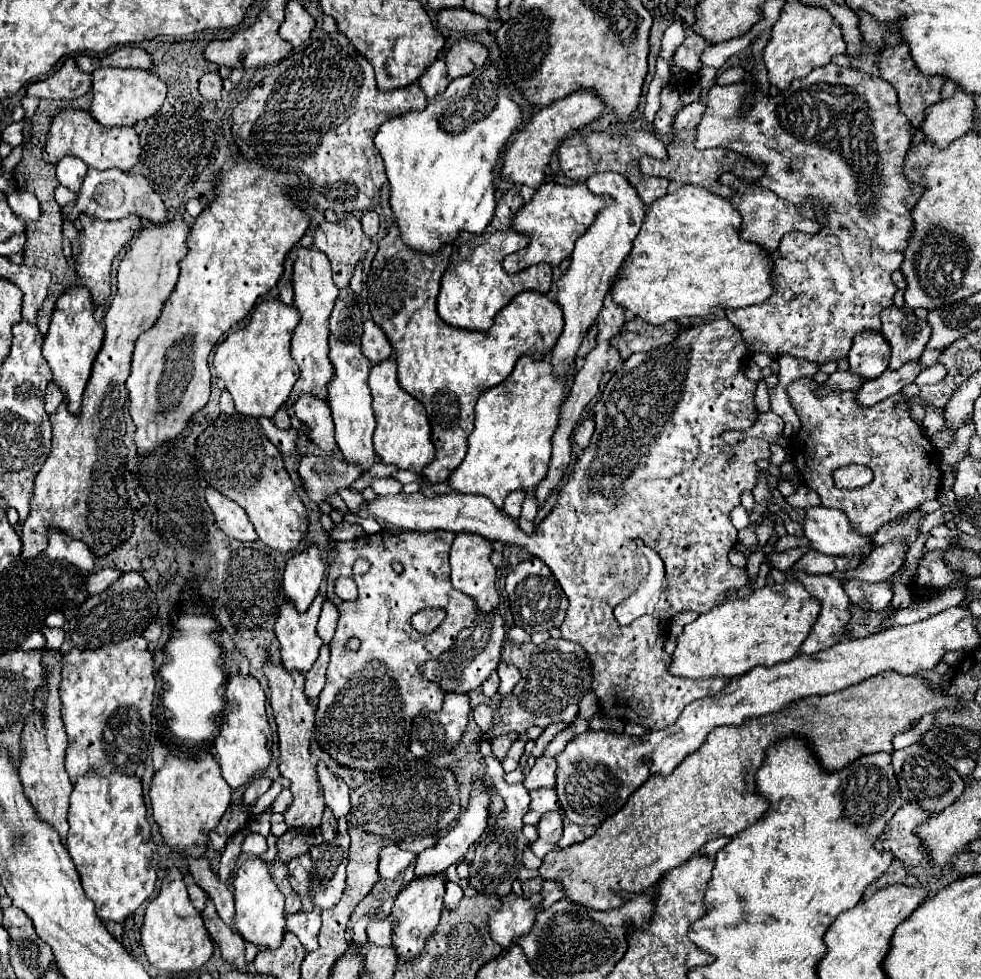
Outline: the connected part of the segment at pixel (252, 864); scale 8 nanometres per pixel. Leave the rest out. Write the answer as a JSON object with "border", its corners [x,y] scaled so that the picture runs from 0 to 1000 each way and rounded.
{"border":[[[255,877],[247,882],[236,898],[239,904],[239,922],[241,922],[241,933],[239,933],[239,951],[247,955],[249,961],[259,963],[269,969],[281,969],[287,963],[290,955],[290,914],[283,910],[279,904],[273,884],[269,884],[265,877]]]}

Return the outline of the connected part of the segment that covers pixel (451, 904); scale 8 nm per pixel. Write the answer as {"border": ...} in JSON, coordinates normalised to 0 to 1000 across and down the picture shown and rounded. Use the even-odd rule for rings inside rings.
{"border":[[[457,900],[455,904],[455,914],[453,914],[453,931],[465,931],[469,918],[471,918],[471,906],[463,900]]]}

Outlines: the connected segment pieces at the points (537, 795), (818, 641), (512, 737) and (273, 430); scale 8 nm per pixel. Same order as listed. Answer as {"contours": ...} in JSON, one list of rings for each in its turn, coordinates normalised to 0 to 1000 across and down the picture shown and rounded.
{"contours":[[[[565,806],[540,808],[540,814],[542,814],[542,818],[540,818],[538,830],[534,832],[534,841],[546,843],[557,828],[567,828],[567,826],[571,826],[571,822],[569,822],[569,812],[567,812]]],[[[809,583],[809,589],[820,596],[830,610],[838,614],[838,624],[828,640],[828,649],[818,657],[815,667],[834,667],[860,653],[860,638],[866,632],[866,612],[858,602],[858,596],[850,587],[824,587],[822,583]]],[[[516,749],[516,751],[504,753],[504,755],[499,757],[504,771],[506,771],[508,775],[514,775],[514,773],[516,773],[516,767],[518,767],[518,763],[520,763],[524,757],[526,757],[526,749]]],[[[265,426],[263,432],[265,432],[265,436],[269,438],[271,446],[273,446],[285,461],[296,463],[296,461],[302,459],[304,440],[300,440],[300,438],[292,438],[292,440],[290,440],[290,438],[283,438],[283,436],[277,432],[277,428],[273,428],[273,426]]]]}

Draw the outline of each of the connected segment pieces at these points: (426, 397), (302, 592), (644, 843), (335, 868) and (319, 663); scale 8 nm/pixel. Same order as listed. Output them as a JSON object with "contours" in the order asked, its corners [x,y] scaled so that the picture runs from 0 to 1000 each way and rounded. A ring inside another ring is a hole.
{"contours":[[[[400,228],[396,232],[396,240],[391,244],[387,244],[387,248],[385,248],[385,258],[379,267],[379,275],[377,275],[375,287],[373,287],[379,328],[393,340],[398,352],[404,359],[406,391],[414,401],[424,406],[434,416],[434,422],[438,428],[440,453],[444,457],[444,467],[432,479],[432,485],[440,493],[453,493],[459,487],[459,483],[473,471],[475,459],[477,459],[475,448],[483,438],[483,414],[487,410],[489,399],[499,397],[504,391],[514,389],[524,379],[524,373],[532,363],[542,363],[546,367],[552,367],[567,352],[567,348],[573,340],[573,332],[575,332],[573,316],[565,307],[561,307],[557,301],[546,301],[544,297],[534,297],[534,299],[526,301],[526,305],[522,305],[520,312],[516,312],[506,322],[504,332],[495,340],[473,338],[473,336],[463,336],[463,334],[455,332],[446,324],[444,306],[450,284],[455,277],[461,256],[463,256],[463,250],[453,250],[442,260],[430,260],[430,258],[414,252],[408,246],[408,236]]],[[[320,557],[294,571],[290,579],[287,602],[304,624],[314,622],[316,616],[320,614],[330,583],[332,579],[328,567]]],[[[899,685],[897,689],[891,689],[889,694],[873,698],[858,706],[813,714],[797,726],[760,734],[756,741],[750,743],[732,743],[722,751],[718,761],[712,767],[703,769],[681,794],[663,794],[628,832],[620,835],[610,845],[610,849],[601,857],[581,863],[579,867],[561,869],[552,879],[550,896],[569,898],[577,908],[577,916],[585,922],[603,928],[632,926],[636,920],[628,914],[628,908],[654,912],[669,904],[679,890],[701,879],[720,859],[730,855],[746,855],[779,832],[779,828],[783,826],[783,818],[771,810],[769,792],[779,779],[779,767],[787,763],[787,759],[791,759],[793,755],[801,751],[818,751],[820,755],[824,755],[826,763],[830,765],[842,788],[852,788],[885,769],[909,769],[909,753],[913,749],[928,747],[932,743],[932,734],[938,736],[944,728],[956,728],[960,724],[983,724],[983,720],[975,710],[950,704],[946,694],[942,694],[940,689],[917,689],[911,685]]],[[[345,837],[345,855],[336,863],[328,861],[324,869],[314,871],[318,877],[316,920],[320,926],[336,928],[347,920],[353,900],[355,865],[357,855],[353,837]]],[[[330,659],[326,663],[326,669],[320,677],[320,681],[312,687],[312,702],[310,702],[310,708],[314,714],[322,714],[326,710],[326,706],[330,704],[330,698],[332,698],[332,681],[334,681],[334,671],[336,671],[336,665],[334,661]]]]}

